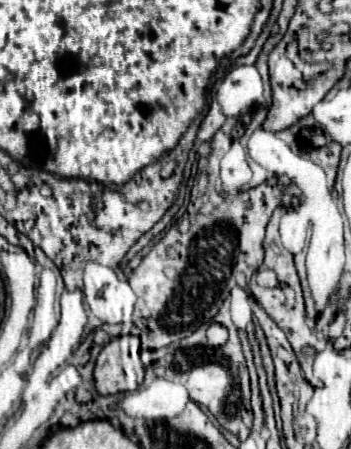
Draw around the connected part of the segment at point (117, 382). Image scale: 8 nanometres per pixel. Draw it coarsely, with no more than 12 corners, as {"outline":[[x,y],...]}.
{"outline":[[138,336],[112,339],[94,367],[98,395],[138,388],[145,377]]}

